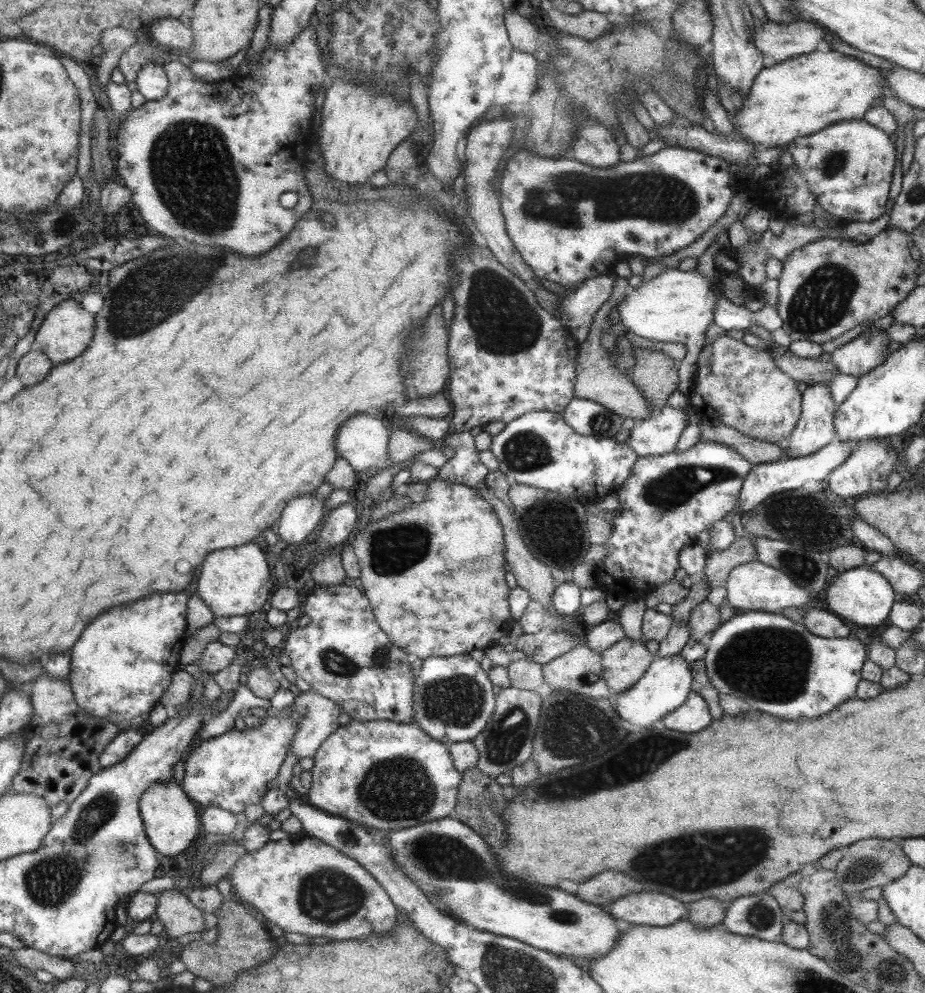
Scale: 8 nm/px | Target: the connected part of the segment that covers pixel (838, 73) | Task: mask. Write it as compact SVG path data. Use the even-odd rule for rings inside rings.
M815 51L759 70L750 86L750 93L741 100L741 108L731 116L731 123L737 138L745 139L757 148L785 148L794 138L818 133L835 122L862 119L873 104L879 104L877 100L884 94L888 94L888 90L883 88L881 72L877 67L871 68L853 56L839 52Z

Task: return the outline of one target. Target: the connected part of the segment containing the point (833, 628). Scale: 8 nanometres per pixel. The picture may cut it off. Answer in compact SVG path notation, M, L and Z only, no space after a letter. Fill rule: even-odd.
M813 605L807 608L803 614L801 624L806 627L811 634L822 636L823 638L845 638L849 636L849 628L845 626L843 620L828 613L827 610Z

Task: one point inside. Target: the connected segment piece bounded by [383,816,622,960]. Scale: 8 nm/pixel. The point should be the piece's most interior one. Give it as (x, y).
(454, 868)

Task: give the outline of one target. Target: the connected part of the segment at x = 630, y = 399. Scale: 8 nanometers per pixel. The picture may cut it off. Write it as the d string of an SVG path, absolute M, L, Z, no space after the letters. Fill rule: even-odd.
M589 329L587 338L578 343L577 373L574 382L574 397L581 399L591 399L592 402L601 404L604 408L622 418L647 418L651 415L651 407L648 407L642 391L631 381L629 373L625 374L611 361L609 353L599 345L601 334L595 334Z

